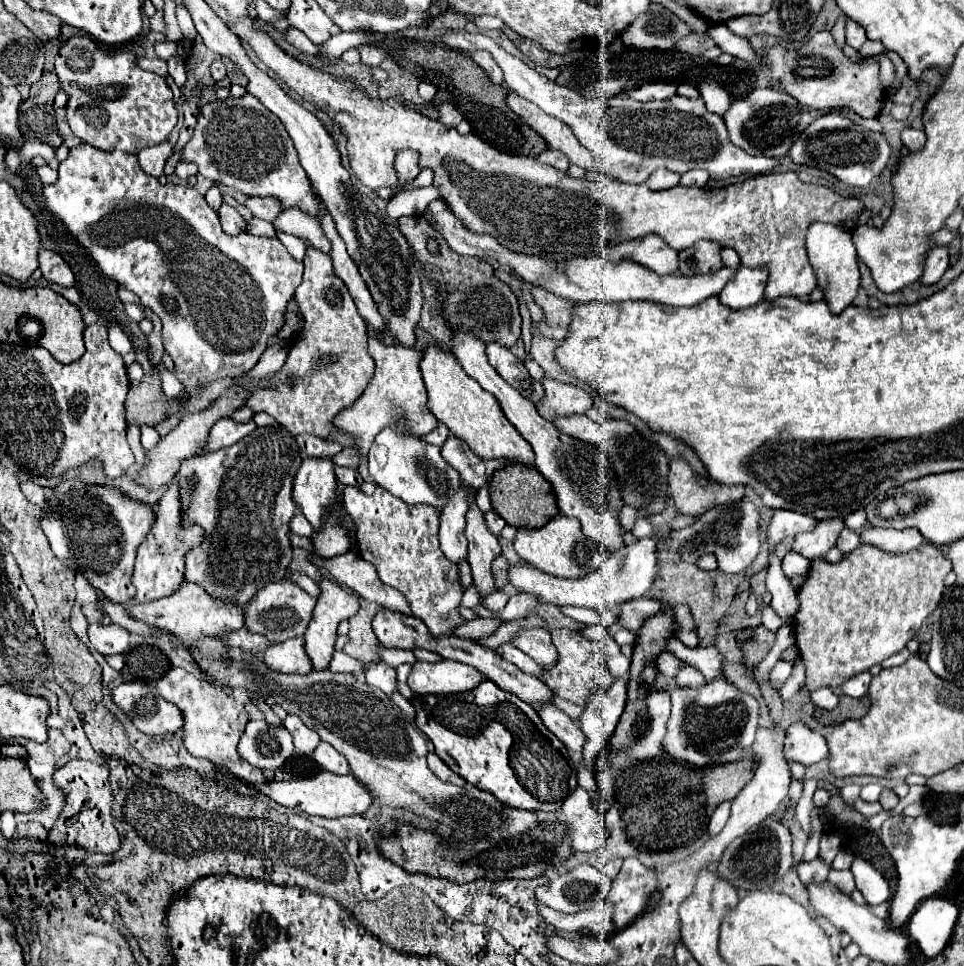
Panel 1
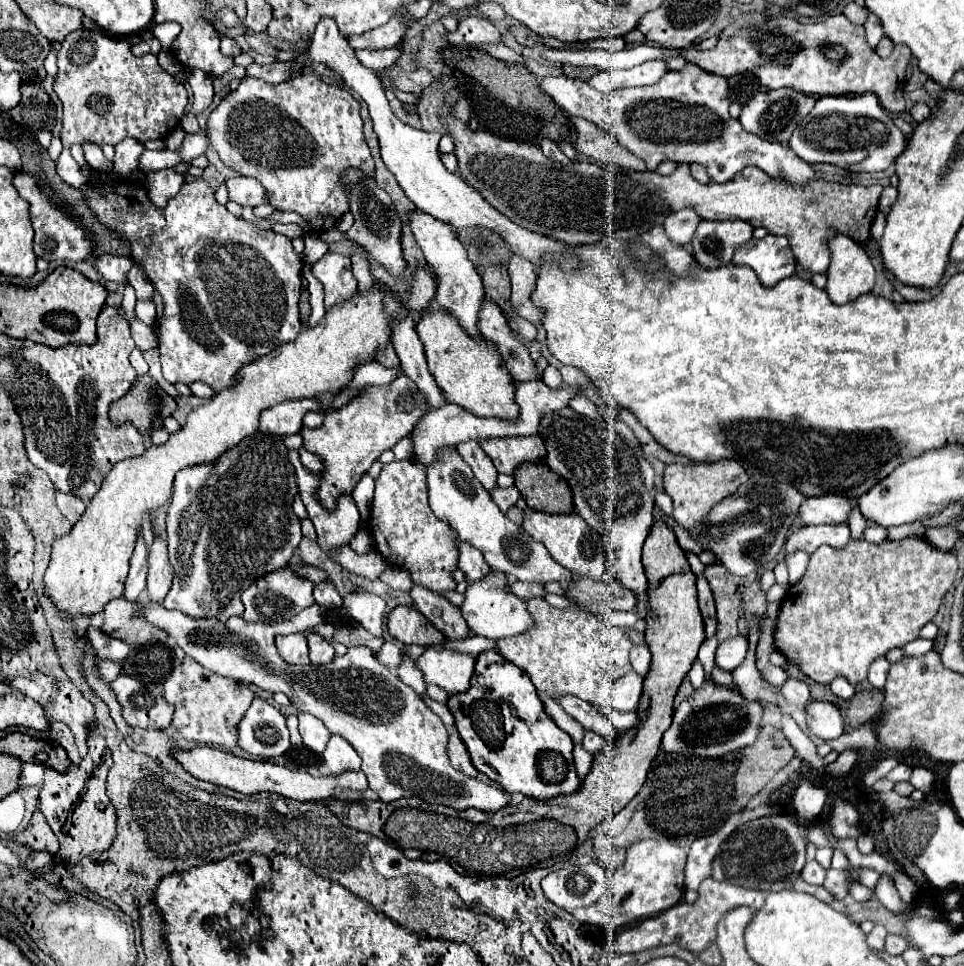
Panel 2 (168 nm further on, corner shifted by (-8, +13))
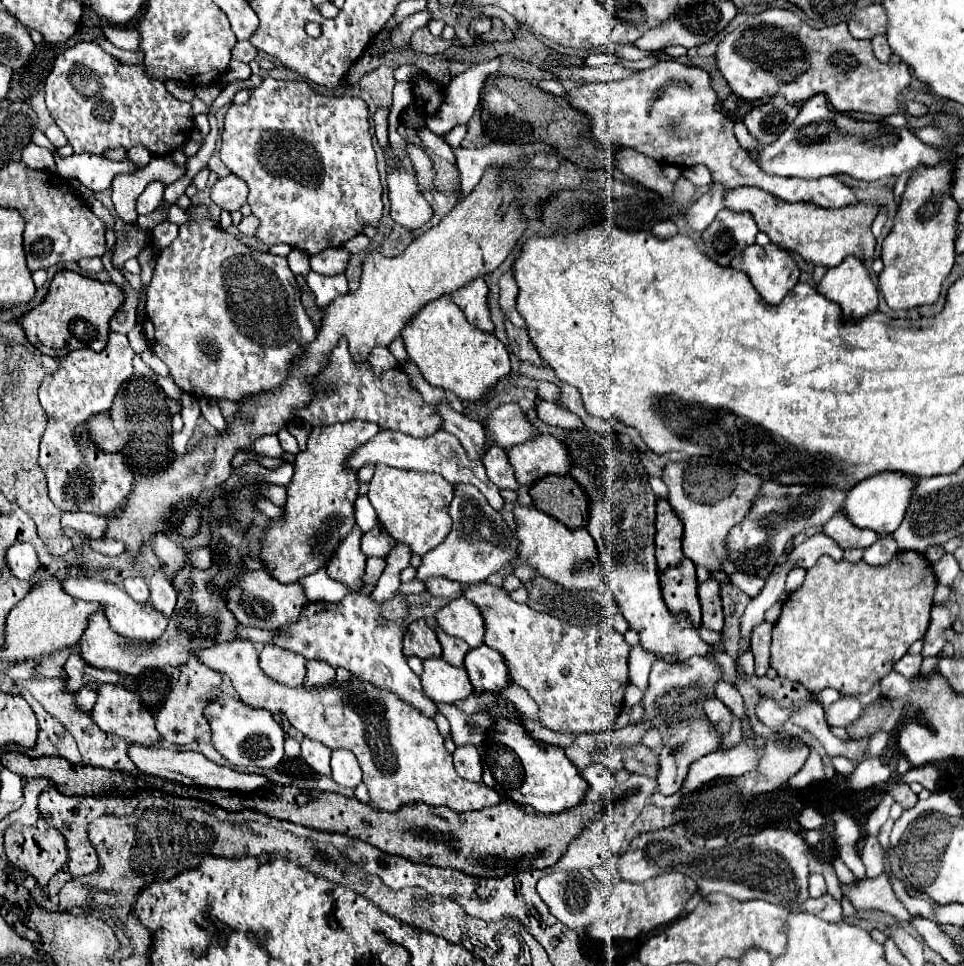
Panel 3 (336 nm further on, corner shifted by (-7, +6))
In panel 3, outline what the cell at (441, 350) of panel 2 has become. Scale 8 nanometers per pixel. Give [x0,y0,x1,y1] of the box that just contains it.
[401,296,511,404]

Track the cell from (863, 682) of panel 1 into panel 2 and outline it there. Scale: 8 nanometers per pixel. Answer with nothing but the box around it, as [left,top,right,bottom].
[868,657,890,689]

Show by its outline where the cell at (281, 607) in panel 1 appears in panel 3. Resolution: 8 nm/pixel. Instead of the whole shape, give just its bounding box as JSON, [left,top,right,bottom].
[227,570,307,628]

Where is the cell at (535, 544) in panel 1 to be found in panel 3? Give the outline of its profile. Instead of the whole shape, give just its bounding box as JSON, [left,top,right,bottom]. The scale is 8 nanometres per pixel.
[513,506,603,590]

